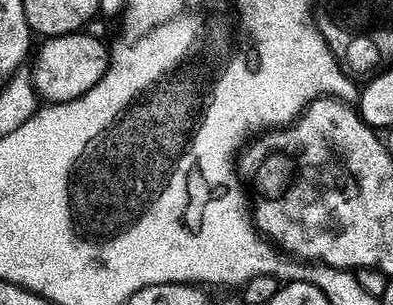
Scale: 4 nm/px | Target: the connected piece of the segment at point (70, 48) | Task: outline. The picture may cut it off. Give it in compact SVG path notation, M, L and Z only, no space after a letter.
M83 31L51 36L40 49L37 48L30 70L31 83L41 100L49 104L68 103L88 92L104 75L110 54L107 44L102 44L98 38L88 34Z

